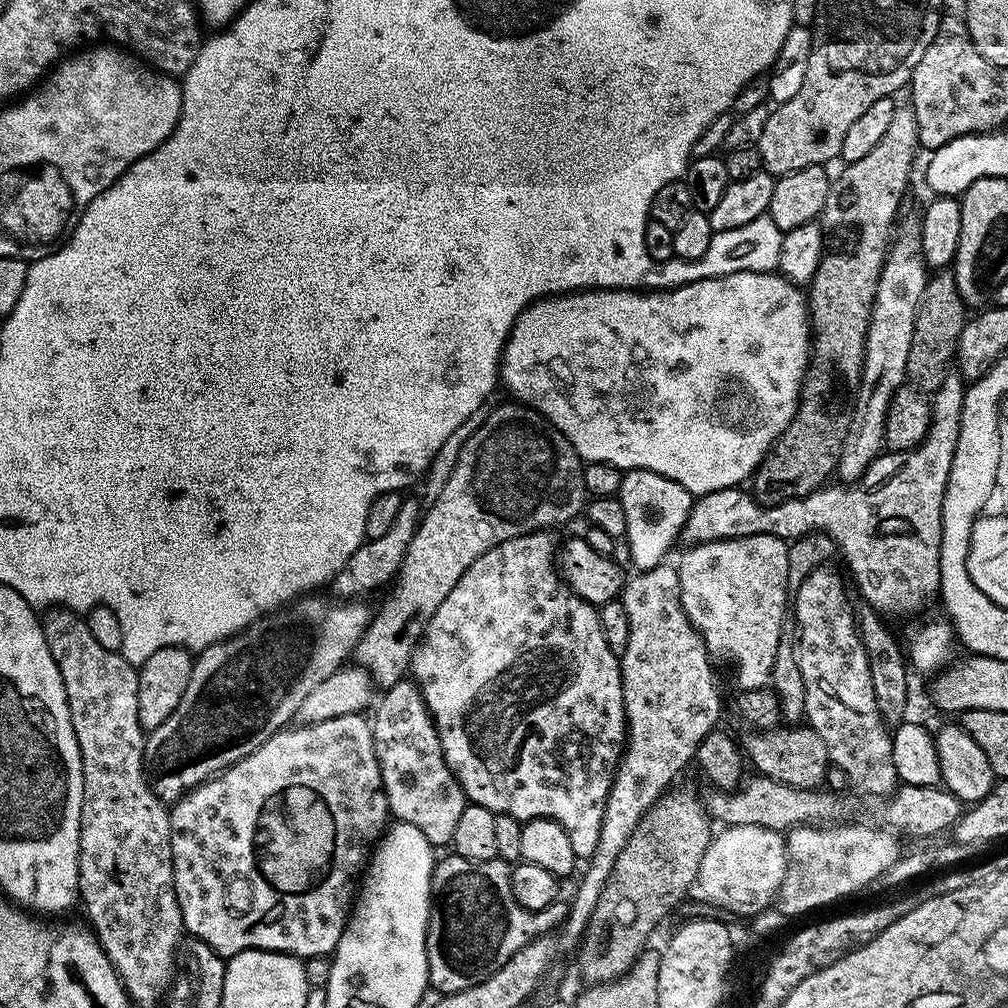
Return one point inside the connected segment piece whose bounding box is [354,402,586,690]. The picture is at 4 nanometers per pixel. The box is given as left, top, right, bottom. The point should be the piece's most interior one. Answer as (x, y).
(518, 474)

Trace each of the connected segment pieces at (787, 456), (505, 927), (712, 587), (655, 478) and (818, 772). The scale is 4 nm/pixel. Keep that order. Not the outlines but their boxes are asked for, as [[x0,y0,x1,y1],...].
[[750,107,919,504],[428,854,569,994],[678,534,790,689],[618,468,693,570],[742,725,830,789]]

